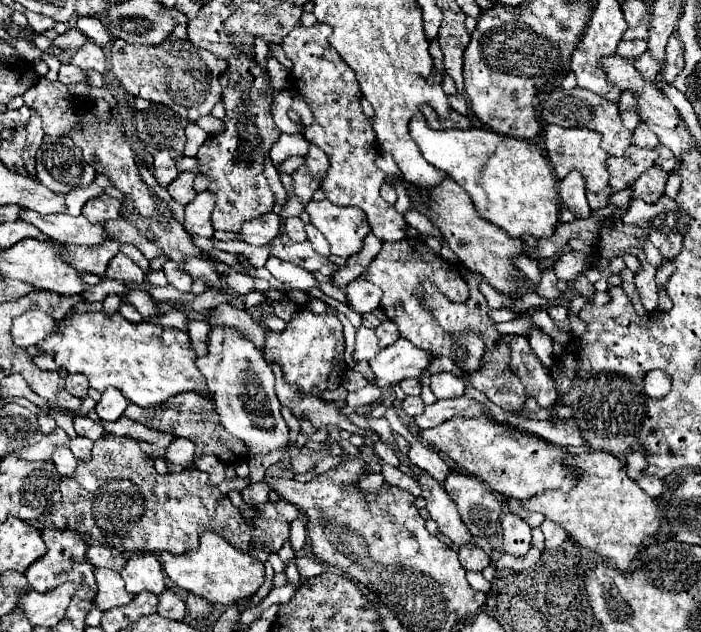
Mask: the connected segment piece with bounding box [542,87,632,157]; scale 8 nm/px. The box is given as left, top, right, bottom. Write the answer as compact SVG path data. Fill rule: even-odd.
M554 89L542 101L542 119L560 127L584 127L602 133L602 147L608 151L608 155L614 157L622 157L622 153L626 153L626 149L632 145L632 133L622 125L618 105L598 97L596 93L590 93L588 89Z

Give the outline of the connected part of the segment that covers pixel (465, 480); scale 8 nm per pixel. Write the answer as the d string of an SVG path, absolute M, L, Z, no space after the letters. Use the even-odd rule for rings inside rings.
M450 471L444 489L458 505L458 513L472 535L488 537L498 531L502 501L494 491L488 491L478 477Z

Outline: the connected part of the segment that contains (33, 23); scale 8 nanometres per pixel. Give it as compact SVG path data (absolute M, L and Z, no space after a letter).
M14 3L14 8L26 16L28 24L33 31L43 33L48 31L48 29L54 28L55 21L52 18L28 11L20 3Z

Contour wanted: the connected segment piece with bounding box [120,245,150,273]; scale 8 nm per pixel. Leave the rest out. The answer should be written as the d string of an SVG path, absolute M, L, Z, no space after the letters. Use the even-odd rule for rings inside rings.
M122 245L120 251L122 251L124 255L128 255L128 257L130 257L130 259L132 259L132 261L134 261L134 263L144 271L144 273L150 271L150 261L148 261L148 259L146 259L146 257L144 257L144 255L134 247L134 245Z

